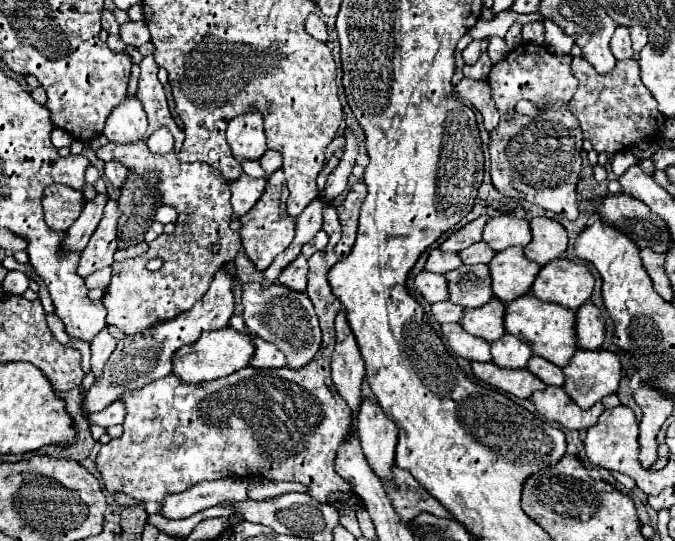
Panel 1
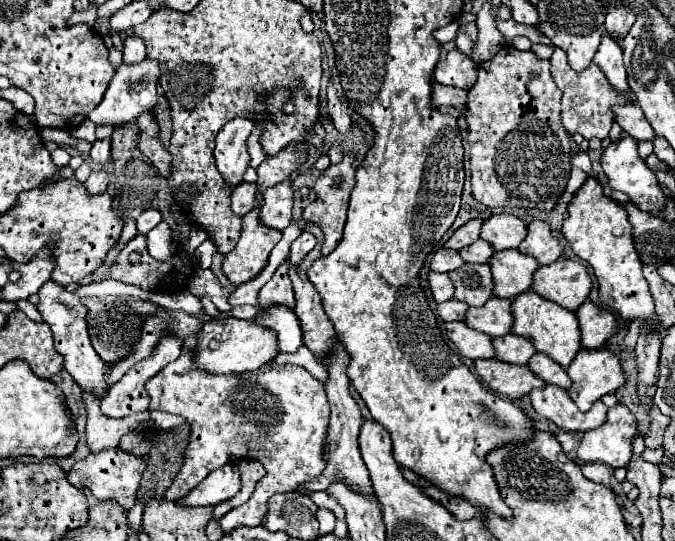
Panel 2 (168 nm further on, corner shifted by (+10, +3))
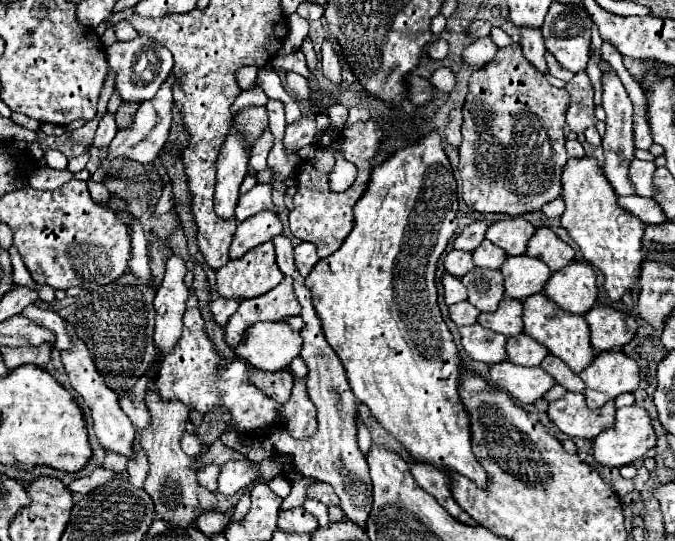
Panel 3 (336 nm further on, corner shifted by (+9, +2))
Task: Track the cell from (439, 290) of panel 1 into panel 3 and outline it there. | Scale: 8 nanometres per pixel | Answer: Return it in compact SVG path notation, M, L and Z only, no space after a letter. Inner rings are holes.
M449 273L443 277L443 287L445 287L445 303L447 305L453 305L453 303L459 303L459 301L467 299L467 289L461 283L461 279L457 279Z

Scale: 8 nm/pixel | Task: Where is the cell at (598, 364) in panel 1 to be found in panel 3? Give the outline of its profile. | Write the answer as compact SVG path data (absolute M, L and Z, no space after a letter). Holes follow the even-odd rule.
M623 351L599 353L595 363L579 373L585 381L585 399L589 407L603 407L621 393L633 393L639 387L639 367Z

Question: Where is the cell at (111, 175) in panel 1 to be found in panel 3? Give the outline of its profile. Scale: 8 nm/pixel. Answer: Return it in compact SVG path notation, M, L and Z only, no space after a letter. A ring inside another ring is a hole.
M105 113L105 115L101 117L101 121L99 121L97 131L95 131L95 139L93 139L95 147L107 147L107 145L111 143L111 139L113 139L113 135L115 135L115 133L117 133L115 115Z

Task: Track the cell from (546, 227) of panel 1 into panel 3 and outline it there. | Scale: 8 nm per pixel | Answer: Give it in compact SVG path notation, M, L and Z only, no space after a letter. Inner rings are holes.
M541 227L531 237L527 245L527 255L541 259L551 271L559 271L575 259L575 249L561 241L551 229Z

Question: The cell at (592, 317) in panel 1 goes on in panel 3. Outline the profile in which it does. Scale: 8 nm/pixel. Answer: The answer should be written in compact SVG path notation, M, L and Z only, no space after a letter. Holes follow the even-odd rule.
M595 305L585 315L585 319L591 327L591 345L597 353L619 349L627 345L637 333L637 321L615 307Z

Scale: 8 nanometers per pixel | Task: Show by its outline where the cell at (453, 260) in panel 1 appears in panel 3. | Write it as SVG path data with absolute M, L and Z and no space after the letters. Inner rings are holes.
M453 249L451 253L447 253L445 257L445 271L455 275L455 277L463 277L465 273L469 273L475 267L471 253L467 251L457 251Z

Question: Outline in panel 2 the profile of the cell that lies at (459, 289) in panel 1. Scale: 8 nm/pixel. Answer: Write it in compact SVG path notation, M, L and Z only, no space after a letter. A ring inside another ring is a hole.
M464 264L448 276L454 284L454 298L466 302L468 306L482 306L492 296L492 276L488 264Z

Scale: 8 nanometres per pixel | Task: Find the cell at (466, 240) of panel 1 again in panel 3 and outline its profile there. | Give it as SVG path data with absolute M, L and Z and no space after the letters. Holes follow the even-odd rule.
M473 221L471 225L467 225L459 237L455 239L455 249L461 249L461 251L475 251L481 241L485 239L485 231L487 231L487 223L485 221Z

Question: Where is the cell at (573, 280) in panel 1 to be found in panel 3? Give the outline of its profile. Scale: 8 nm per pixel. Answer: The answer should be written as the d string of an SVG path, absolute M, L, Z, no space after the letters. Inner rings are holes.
M573 261L549 277L543 293L565 311L585 315L597 301L597 275L587 263Z

